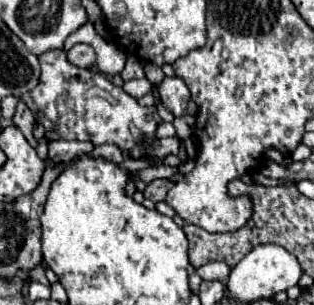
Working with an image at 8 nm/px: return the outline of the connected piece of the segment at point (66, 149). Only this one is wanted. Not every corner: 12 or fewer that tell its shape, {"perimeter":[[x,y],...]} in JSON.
{"perimeter":[[49,141],[53,163],[93,151],[89,141]]}

